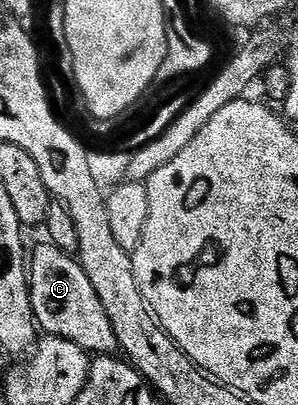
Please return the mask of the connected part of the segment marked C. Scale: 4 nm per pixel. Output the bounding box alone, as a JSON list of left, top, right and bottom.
[28,241,120,356]

